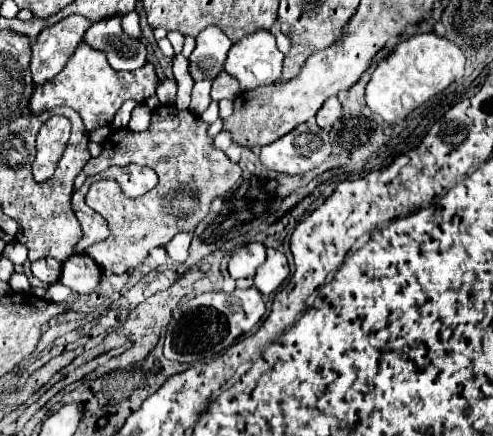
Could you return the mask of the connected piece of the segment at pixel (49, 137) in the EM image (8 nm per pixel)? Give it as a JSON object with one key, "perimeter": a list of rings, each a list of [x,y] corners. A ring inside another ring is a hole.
{"perimeter":[[[50,117],[38,131],[36,141],[36,159],[32,163],[32,175],[38,183],[48,181],[54,175],[54,169],[66,149],[71,134],[71,124],[66,117]]]}

